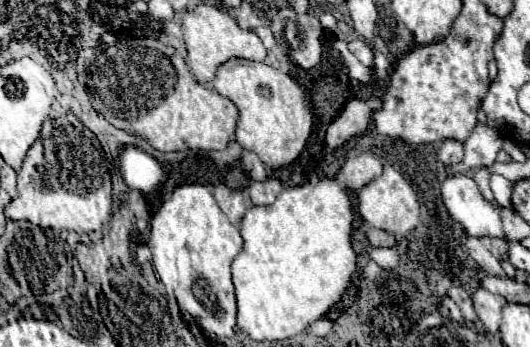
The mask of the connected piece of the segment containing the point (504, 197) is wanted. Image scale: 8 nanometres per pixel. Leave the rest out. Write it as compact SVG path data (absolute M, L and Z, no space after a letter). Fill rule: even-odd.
M492 173L492 175L490 175L492 193L494 193L496 201L498 201L502 207L512 207L512 201L510 201L512 185L514 185L514 183L510 183L508 179L504 179L500 173Z

